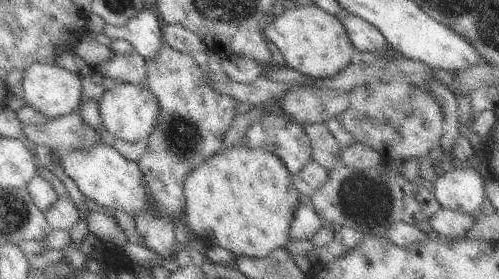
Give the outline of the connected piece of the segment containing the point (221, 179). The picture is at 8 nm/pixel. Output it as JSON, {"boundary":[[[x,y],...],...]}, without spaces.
{"boundary":[[[235,144],[217,151],[199,168],[189,172],[184,182],[184,215],[188,227],[213,246],[225,248],[236,257],[263,258],[287,245],[293,214],[301,204],[299,196],[301,194],[293,184],[292,175],[278,156],[263,148],[250,149]]]}

